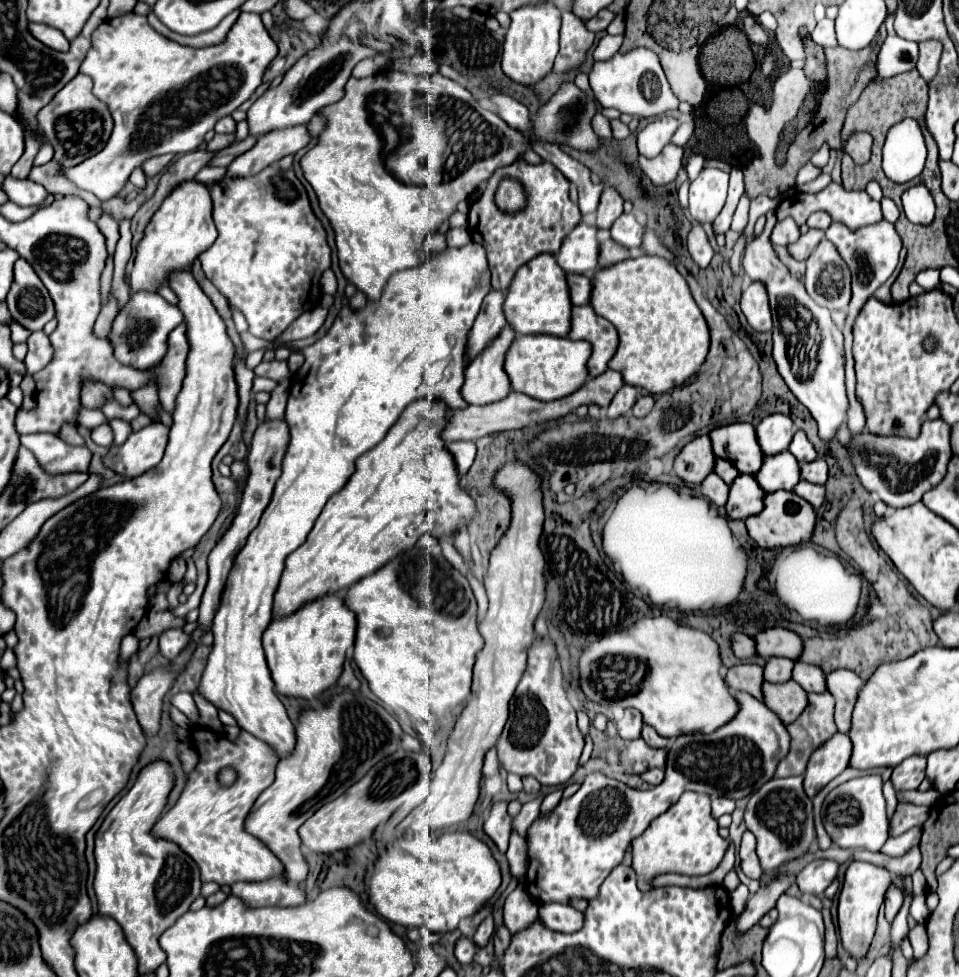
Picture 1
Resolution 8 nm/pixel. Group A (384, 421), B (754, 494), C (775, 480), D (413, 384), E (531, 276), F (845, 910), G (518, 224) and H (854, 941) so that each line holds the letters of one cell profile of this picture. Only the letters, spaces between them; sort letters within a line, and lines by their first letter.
A D
B
C
E
F H
G

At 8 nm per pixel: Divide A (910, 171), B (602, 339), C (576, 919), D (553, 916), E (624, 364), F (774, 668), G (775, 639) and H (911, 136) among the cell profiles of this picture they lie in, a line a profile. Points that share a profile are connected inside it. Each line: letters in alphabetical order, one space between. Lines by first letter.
A H
B
C D
E
F
G

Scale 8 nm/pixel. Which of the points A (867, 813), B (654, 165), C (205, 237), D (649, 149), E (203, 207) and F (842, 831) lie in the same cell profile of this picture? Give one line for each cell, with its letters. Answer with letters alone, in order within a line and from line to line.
A F
B
C E
D

